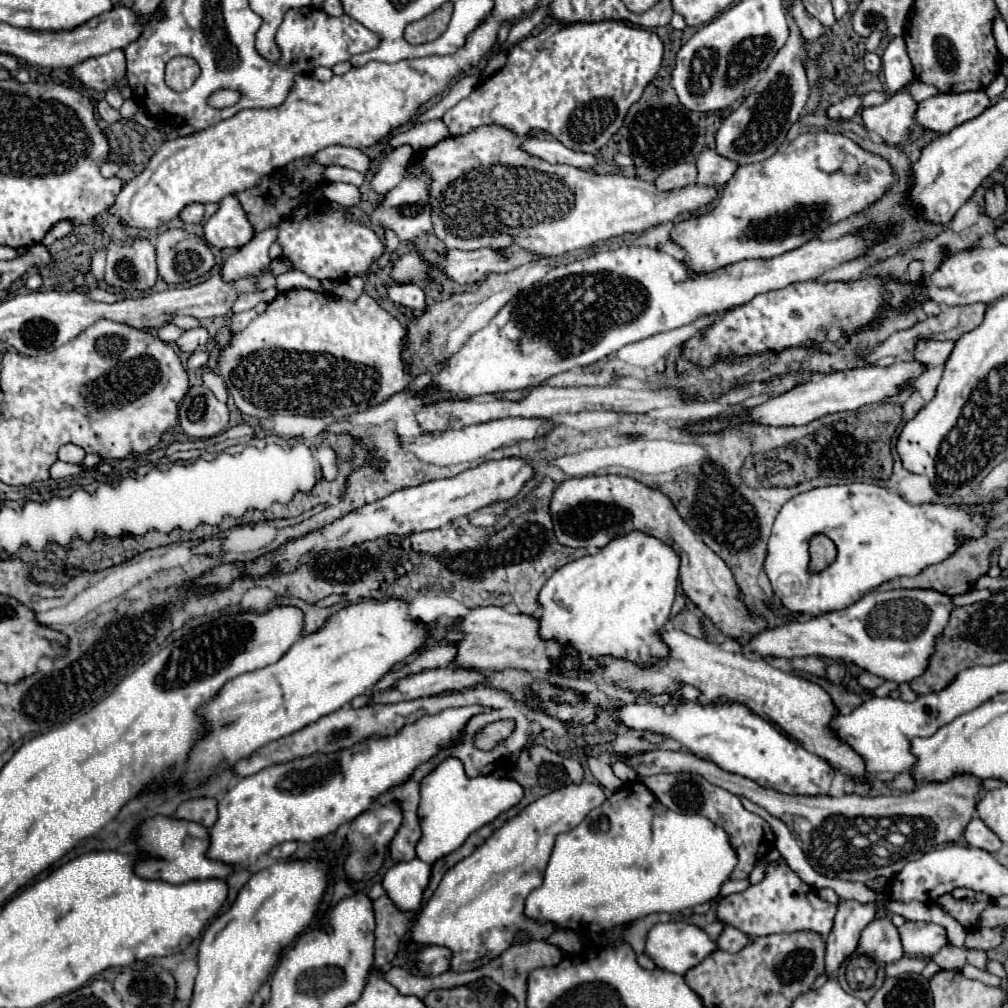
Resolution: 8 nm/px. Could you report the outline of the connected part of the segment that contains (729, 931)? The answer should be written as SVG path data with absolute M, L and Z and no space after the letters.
M726 927L726 931L718 937L718 945L720 949L728 951L728 953L738 953L742 951L750 941L754 941L750 935L746 935L744 931L738 931L736 927Z

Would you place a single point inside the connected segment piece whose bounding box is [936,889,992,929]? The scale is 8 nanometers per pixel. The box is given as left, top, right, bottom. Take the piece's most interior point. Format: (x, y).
(964, 905)

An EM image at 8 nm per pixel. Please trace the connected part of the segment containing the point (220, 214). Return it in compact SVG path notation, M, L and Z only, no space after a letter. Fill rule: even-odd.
M234 195L220 201L220 209L204 223L206 241L218 249L244 247L254 237L254 225Z

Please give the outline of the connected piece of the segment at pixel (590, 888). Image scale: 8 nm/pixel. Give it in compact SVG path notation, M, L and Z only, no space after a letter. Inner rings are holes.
M636 781L636 785L628 783L612 793L600 807L590 811L576 829L556 839L544 883L526 899L526 915L538 923L552 921L570 931L604 933L652 913L682 913L714 901L736 863L736 849L722 827L716 827L702 815L682 815L662 807L662 803Z

